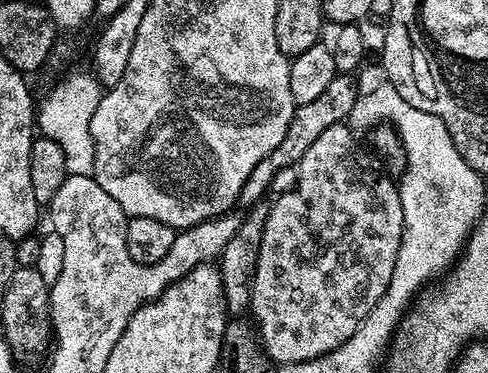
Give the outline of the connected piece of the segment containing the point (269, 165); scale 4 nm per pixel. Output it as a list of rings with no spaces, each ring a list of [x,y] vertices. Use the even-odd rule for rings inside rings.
[[[337,74],[333,78],[333,82],[329,82],[329,86],[314,102],[305,102],[296,107],[293,122],[289,126],[281,146],[277,146],[277,150],[273,150],[265,158],[261,158],[261,162],[257,162],[257,166],[253,166],[253,174],[249,174],[245,186],[241,186],[241,194],[238,199],[240,205],[254,206],[260,203],[266,197],[263,195],[268,195],[273,178],[276,177],[279,170],[291,165],[298,165],[305,150],[309,150],[309,146],[313,146],[313,142],[317,142],[317,137],[321,133],[329,130],[329,126],[344,123],[354,113],[357,91],[355,92],[355,84],[351,80],[354,79],[350,75]]]

